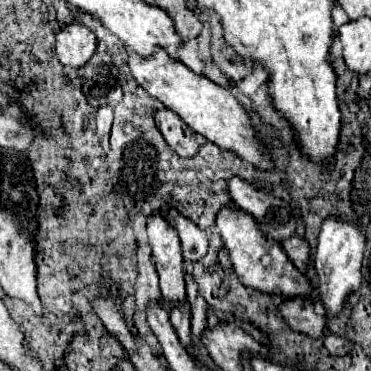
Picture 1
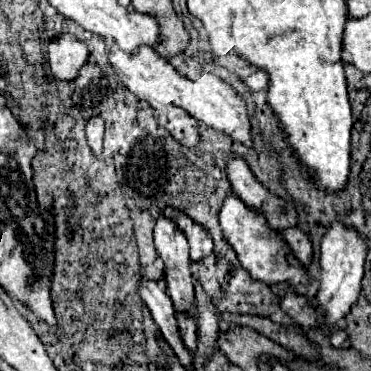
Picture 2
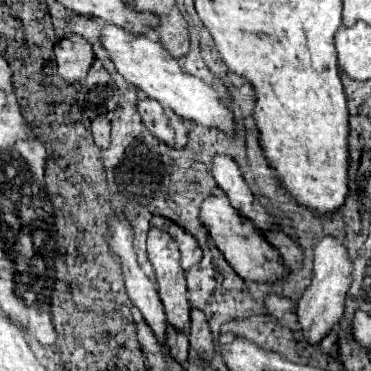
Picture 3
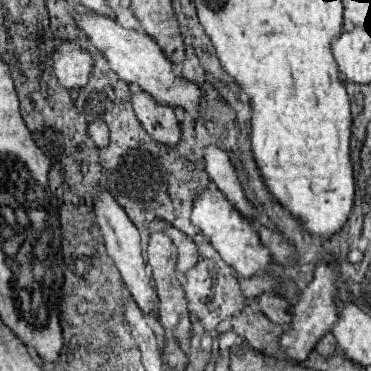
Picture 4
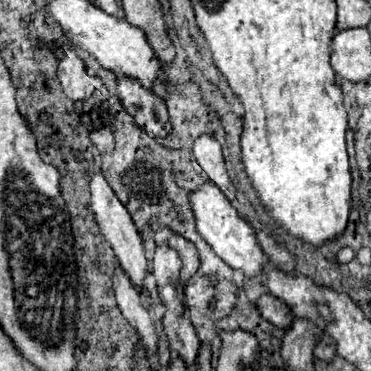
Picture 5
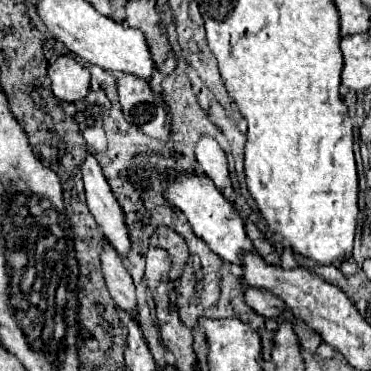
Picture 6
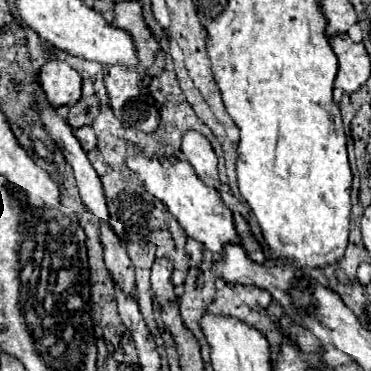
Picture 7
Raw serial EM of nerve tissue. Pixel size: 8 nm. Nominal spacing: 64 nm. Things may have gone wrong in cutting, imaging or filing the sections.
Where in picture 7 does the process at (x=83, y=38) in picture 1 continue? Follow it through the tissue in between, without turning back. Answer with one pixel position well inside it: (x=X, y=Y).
(x=60, y=81)

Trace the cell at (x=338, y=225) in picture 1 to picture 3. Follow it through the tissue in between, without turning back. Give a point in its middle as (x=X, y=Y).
(x=322, y=307)

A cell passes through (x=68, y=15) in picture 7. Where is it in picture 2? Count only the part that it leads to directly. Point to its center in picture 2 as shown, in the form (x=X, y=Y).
(x=208, y=98)

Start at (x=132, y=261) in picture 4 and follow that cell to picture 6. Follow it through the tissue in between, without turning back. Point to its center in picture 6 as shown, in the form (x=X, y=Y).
(x=108, y=215)

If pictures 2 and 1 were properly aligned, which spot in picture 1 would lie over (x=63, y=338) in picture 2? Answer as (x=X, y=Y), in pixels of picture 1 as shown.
(x=56, y=343)

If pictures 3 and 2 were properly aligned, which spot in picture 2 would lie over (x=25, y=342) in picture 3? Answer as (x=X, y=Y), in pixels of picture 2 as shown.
(x=32, y=337)

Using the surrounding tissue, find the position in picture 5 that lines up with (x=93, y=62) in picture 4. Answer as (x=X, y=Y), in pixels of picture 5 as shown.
(x=87, y=57)

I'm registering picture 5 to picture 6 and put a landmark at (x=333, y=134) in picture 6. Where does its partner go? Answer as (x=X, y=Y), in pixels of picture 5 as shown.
(x=327, y=129)

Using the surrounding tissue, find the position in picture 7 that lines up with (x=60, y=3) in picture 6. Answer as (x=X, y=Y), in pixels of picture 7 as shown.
(x=53, y=0)

